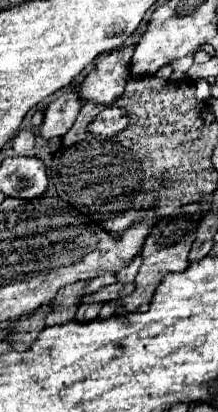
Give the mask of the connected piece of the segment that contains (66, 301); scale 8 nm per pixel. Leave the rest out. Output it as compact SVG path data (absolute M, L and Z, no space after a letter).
M79 281L79 283L73 283L73 285L67 285L63 287L57 297L55 297L55 309L53 313L47 317L47 325L61 325L61 323L67 323L75 317L75 311L79 307L79 293L75 293L75 287L83 289L85 283Z

